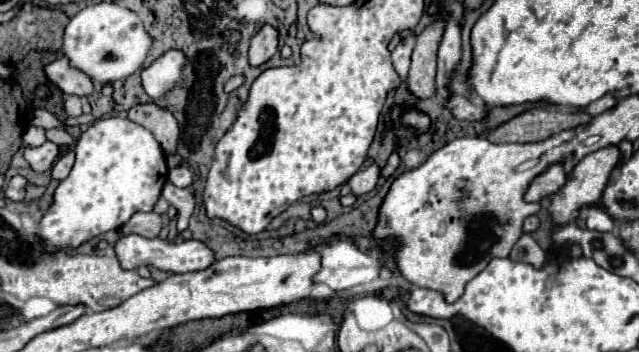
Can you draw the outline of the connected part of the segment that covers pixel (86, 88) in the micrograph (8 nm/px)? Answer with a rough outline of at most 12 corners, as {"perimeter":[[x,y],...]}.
{"perimeter":[[67,56],[49,62],[47,76],[65,94],[89,96],[91,78]]}

